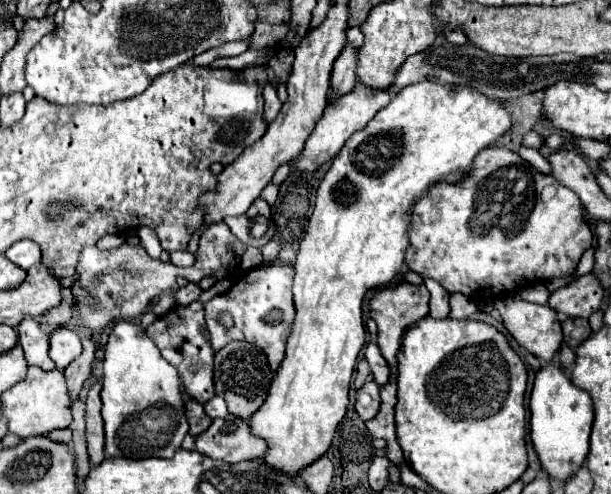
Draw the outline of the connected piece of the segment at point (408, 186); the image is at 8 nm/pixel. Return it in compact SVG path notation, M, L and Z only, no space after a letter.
M415 83L401 89L365 129L351 135L333 165L325 173L317 203L295 261L293 299L297 317L287 341L285 359L273 377L267 401L251 417L251 431L265 439L269 451L265 461L287 473L299 473L317 457L327 453L337 425L347 411L347 393L359 351L365 345L363 299L367 291L387 287L405 267L409 245L409 215L413 205L441 181L463 181L479 151L497 143L513 127L513 115L503 101L491 99L467 85Z

